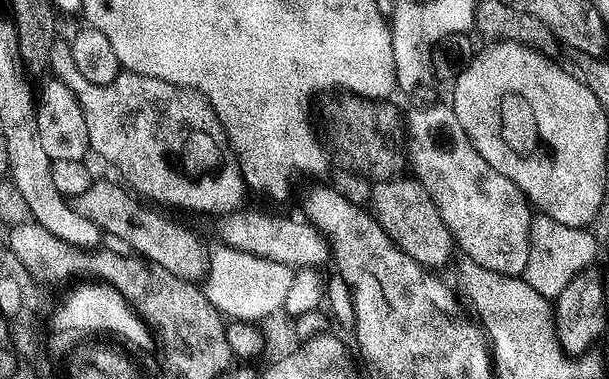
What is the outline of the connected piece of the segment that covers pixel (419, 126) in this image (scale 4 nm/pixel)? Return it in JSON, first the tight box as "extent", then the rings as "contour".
{"extent":[407,103,535,276],"contour":[[[438,103],[422,110],[413,109],[410,114],[407,117],[407,161],[412,176],[429,192],[435,207],[439,207],[439,215],[443,215],[443,223],[447,223],[456,248],[460,252],[462,249],[468,260],[491,271],[499,271],[499,275],[522,276],[527,267],[529,236],[535,216],[529,198],[507,179],[507,175],[499,175],[499,171],[475,151],[471,139],[467,139],[467,131],[463,131],[459,119],[455,119],[452,104]]]}

